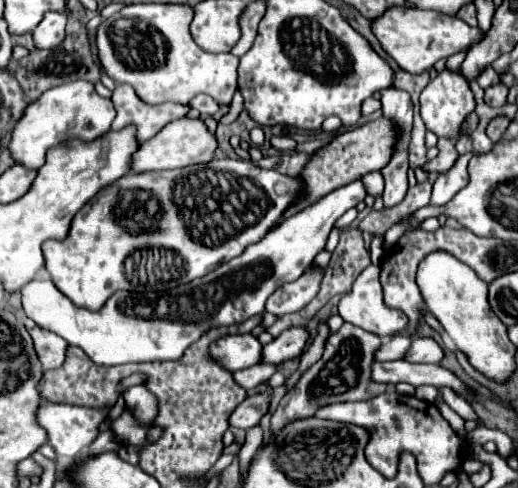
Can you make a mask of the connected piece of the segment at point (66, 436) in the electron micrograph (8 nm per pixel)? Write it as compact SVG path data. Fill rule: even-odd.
M42 402L42 406L38 406L38 424L48 432L48 442L52 444L58 456L68 456L68 458L74 458L84 446L94 442L94 438L98 436L98 426L102 424L104 416L106 410L78 408L70 404Z

